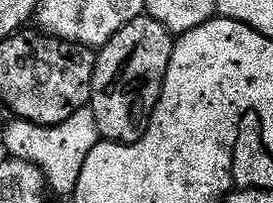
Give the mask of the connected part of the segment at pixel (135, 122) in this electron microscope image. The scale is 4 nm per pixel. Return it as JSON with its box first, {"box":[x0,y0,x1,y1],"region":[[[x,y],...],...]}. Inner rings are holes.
{"box":[90,16,174,144],"region":[[[141,16],[130,20],[105,46],[100,47],[92,67],[92,97],[90,108],[96,117],[101,139],[109,142],[131,144],[137,142],[144,133],[144,127],[152,117],[152,109],[158,104],[160,93],[166,80],[166,68],[170,68],[170,56],[174,45],[174,35],[158,20]]]}

